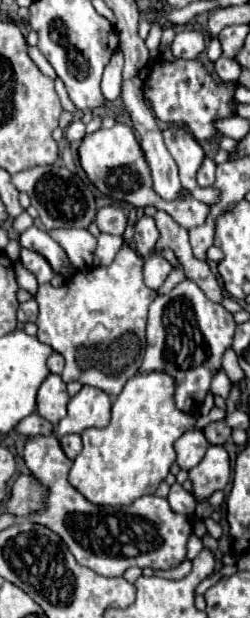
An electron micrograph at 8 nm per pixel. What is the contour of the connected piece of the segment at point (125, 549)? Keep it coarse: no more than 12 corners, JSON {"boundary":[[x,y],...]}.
{"boundary":[[31,437],[23,459],[49,485],[53,529],[99,575],[171,569],[193,533],[167,499],[87,501],[57,437]]}

